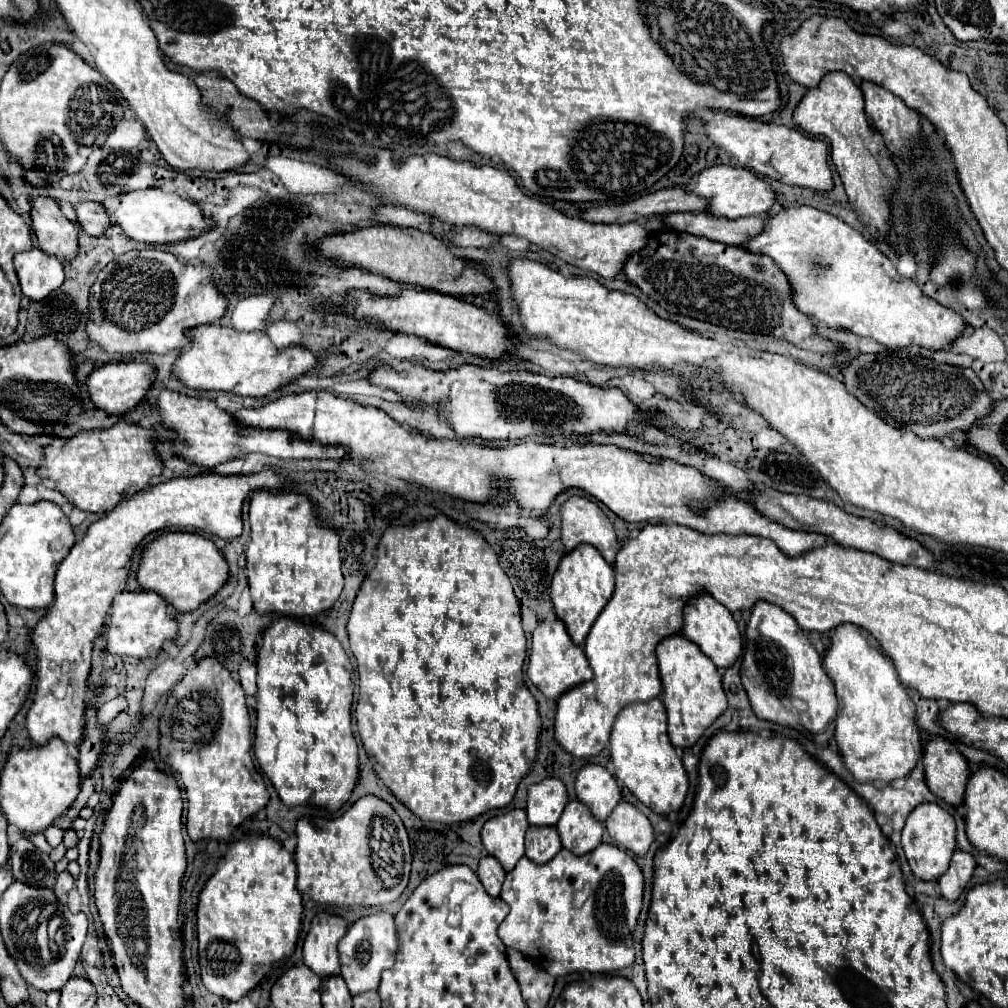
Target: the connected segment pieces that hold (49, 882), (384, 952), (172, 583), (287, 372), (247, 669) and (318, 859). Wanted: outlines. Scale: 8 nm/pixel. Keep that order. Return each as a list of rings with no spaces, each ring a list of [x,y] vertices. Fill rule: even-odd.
[[[26,835],[10,849],[10,871],[14,879],[30,887],[52,889],[56,883],[54,861],[46,853],[40,855],[40,851],[26,839]]]
[[[374,913],[364,919],[358,919],[348,933],[342,937],[338,951],[340,951],[340,963],[342,963],[342,977],[350,989],[352,995],[366,993],[378,989],[380,973],[394,965],[396,959],[396,927],[394,917],[390,913]]]
[[[164,533],[144,551],[138,585],[162,595],[176,611],[194,611],[200,603],[212,599],[228,581],[230,571],[224,553],[214,541],[198,533]]]
[[[204,325],[186,331],[192,337],[188,351],[182,351],[174,363],[174,375],[188,387],[230,391],[242,397],[270,395],[310,373],[318,359],[302,345],[278,349],[264,331],[238,331],[224,325]]]
[[[244,661],[238,675],[240,675],[240,685],[246,691],[246,695],[256,695],[256,665],[252,665],[250,661]]]
[[[366,795],[344,815],[332,819],[300,818],[296,825],[298,891],[332,907],[378,907],[396,901],[408,885],[412,851],[404,823],[382,799]]]

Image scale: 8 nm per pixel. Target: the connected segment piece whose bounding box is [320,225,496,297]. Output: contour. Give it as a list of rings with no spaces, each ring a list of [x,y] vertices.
[[[372,225],[366,229],[356,229],[352,233],[338,233],[328,235],[320,243],[322,253],[328,257],[340,257],[346,263],[358,265],[364,271],[386,275],[394,281],[422,287],[422,289],[434,289],[446,295],[456,297],[480,297],[480,295],[492,295],[496,293],[494,281],[476,269],[474,263],[466,261],[464,257],[458,257],[450,251],[450,245],[432,235],[424,233],[420,229],[404,229],[394,225]]]

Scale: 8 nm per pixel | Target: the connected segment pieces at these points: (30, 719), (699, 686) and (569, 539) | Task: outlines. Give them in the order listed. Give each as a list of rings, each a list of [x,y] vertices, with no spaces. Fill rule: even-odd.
[[[260,471],[260,473],[250,473],[250,475],[218,475],[218,473],[200,473],[200,475],[190,475],[190,477],[176,477],[166,483],[156,483],[148,485],[136,495],[124,497],[122,505],[114,507],[104,519],[98,519],[96,523],[90,525],[88,533],[84,539],[74,543],[70,553],[64,557],[60,567],[56,569],[56,597],[54,603],[48,611],[48,615],[36,625],[34,629],[34,645],[38,649],[38,671],[36,671],[36,695],[34,703],[30,705],[30,711],[26,715],[26,727],[30,733],[30,739],[34,745],[42,747],[50,739],[58,737],[64,743],[70,745],[80,745],[84,739],[84,695],[88,687],[88,675],[92,669],[92,647],[94,639],[100,633],[100,627],[106,623],[110,615],[112,601],[118,593],[126,589],[128,573],[130,573],[130,561],[134,549],[142,543],[142,539],[154,531],[166,529],[166,527],[182,527],[190,531],[204,531],[212,533],[224,539],[240,537],[242,535],[242,505],[244,499],[256,491],[256,489],[282,489],[292,485],[290,479],[276,471]]]
[[[672,635],[658,645],[660,677],[664,683],[662,701],[668,711],[668,735],[674,747],[692,747],[704,731],[726,711],[726,695],[716,665],[684,635]]]
[[[572,497],[562,507],[562,541],[566,551],[576,549],[580,543],[592,545],[610,565],[614,565],[620,549],[610,519],[586,497]]]

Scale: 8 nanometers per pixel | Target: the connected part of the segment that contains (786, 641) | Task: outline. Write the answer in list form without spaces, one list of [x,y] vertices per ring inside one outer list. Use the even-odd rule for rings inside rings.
[[[758,601],[746,627],[746,649],[742,659],[742,683],[756,717],[804,731],[816,745],[826,747],[834,737],[836,695],[834,683],[826,675],[822,659],[808,641],[808,635],[786,611],[772,603]],[[802,715],[806,715],[806,725],[800,723]]]

